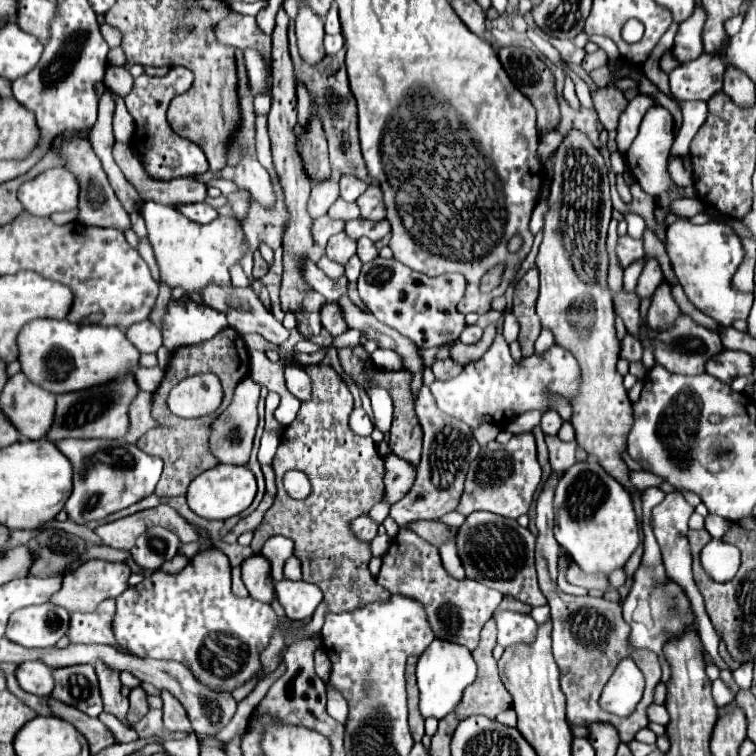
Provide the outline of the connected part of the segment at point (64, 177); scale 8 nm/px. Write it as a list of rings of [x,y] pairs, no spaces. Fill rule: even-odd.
[[[49,168],[35,176],[33,180],[27,180],[19,186],[19,200],[25,206],[25,210],[33,216],[51,216],[53,212],[67,212],[77,208],[77,196],[79,196],[79,184],[75,176],[65,168]]]

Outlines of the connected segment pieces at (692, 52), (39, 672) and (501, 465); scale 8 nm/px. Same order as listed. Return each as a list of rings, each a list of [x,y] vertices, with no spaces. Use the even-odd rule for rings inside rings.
[[[701,4],[695,6],[693,14],[679,24],[679,30],[675,34],[675,44],[671,48],[673,56],[679,60],[679,64],[691,62],[697,56],[703,54],[703,24],[705,24],[707,12]]]
[[[23,662],[15,668],[15,678],[19,682],[19,686],[29,692],[35,694],[39,698],[47,698],[53,690],[53,676],[51,670],[41,664],[41,662]]]
[[[531,432],[517,434],[507,444],[499,444],[497,440],[493,440],[483,446],[479,456],[471,462],[465,480],[465,492],[461,496],[457,512],[469,516],[475,510],[487,510],[505,518],[519,518],[521,514],[527,514],[539,482],[541,466],[537,462],[535,438]]]

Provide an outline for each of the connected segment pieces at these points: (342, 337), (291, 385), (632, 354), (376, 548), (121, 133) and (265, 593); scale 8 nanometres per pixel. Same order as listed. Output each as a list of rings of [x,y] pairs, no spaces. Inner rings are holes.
[[[345,330],[343,334],[339,334],[337,338],[333,338],[333,348],[345,348],[345,346],[355,346],[361,338],[361,332],[359,330]]]
[[[287,364],[285,378],[287,378],[287,390],[289,390],[295,398],[299,398],[301,402],[311,400],[311,380],[309,380],[309,376],[303,372],[301,366]]]
[[[625,334],[623,342],[621,342],[621,358],[627,358],[629,362],[639,362],[643,354],[643,346],[641,342],[633,336],[633,334]]]
[[[385,532],[377,534],[377,536],[371,540],[371,550],[373,550],[373,556],[383,556],[383,554],[387,552],[389,544],[391,544],[391,538],[389,538],[389,536],[385,536]]]
[[[111,92],[113,100],[115,100],[115,114],[113,114],[113,136],[117,142],[127,142],[131,144],[133,140],[133,132],[135,132],[135,124],[133,124],[133,118],[129,116],[127,108],[125,108],[125,102],[119,94]]]
[[[253,554],[243,560],[241,564],[241,580],[249,590],[249,596],[271,604],[273,602],[273,576],[271,576],[271,564],[265,556]]]

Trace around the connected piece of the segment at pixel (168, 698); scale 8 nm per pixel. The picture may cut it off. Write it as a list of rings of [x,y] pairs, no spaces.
[[[163,690],[161,698],[163,698],[163,722],[165,722],[165,728],[189,734],[191,726],[189,726],[189,718],[187,718],[181,702],[169,690]]]

